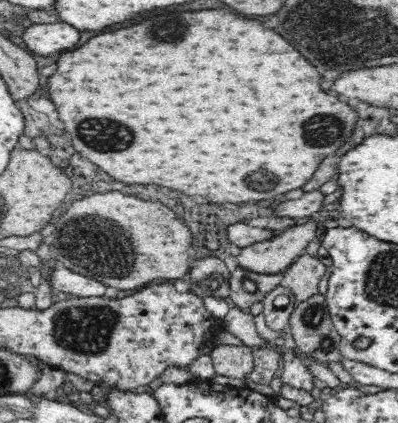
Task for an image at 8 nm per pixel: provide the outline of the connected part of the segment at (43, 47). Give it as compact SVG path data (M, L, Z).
M64 22L36 24L26 28L22 35L30 51L48 56L58 54L62 50L70 50L80 42L80 32Z

